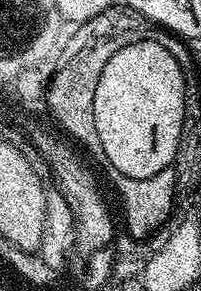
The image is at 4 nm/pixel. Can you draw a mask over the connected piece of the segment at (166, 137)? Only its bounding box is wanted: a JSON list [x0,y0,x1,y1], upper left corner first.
[93,40,185,178]

